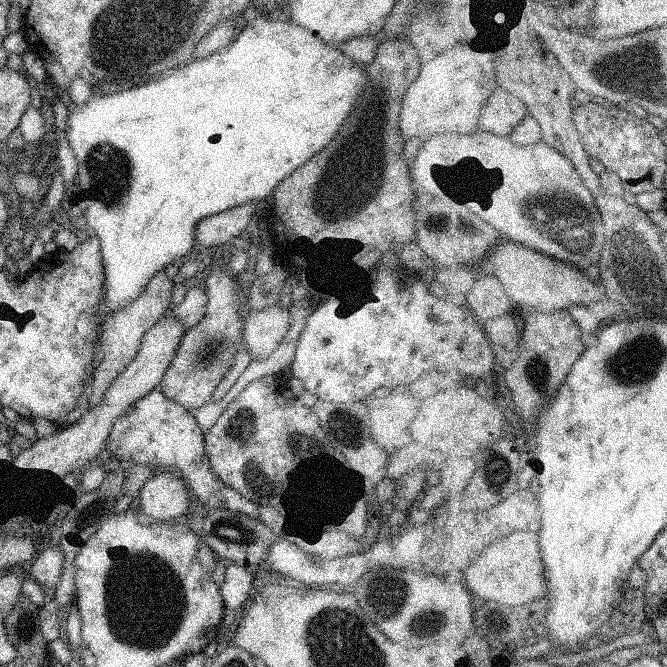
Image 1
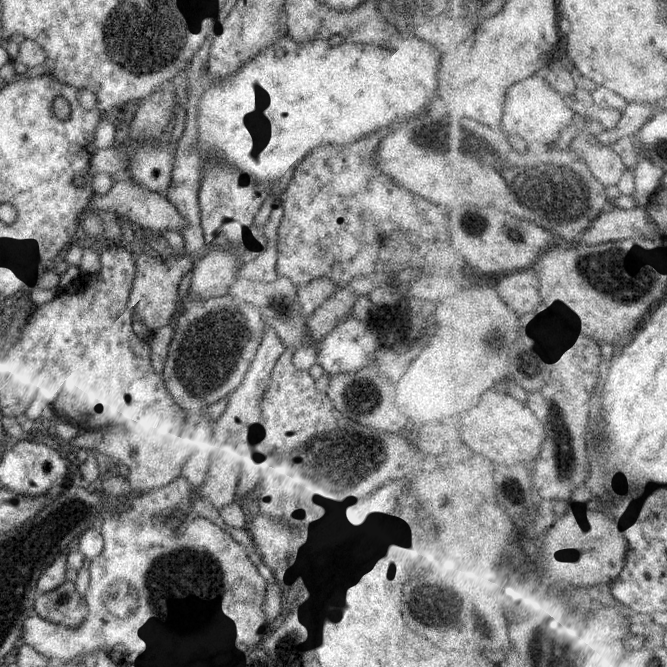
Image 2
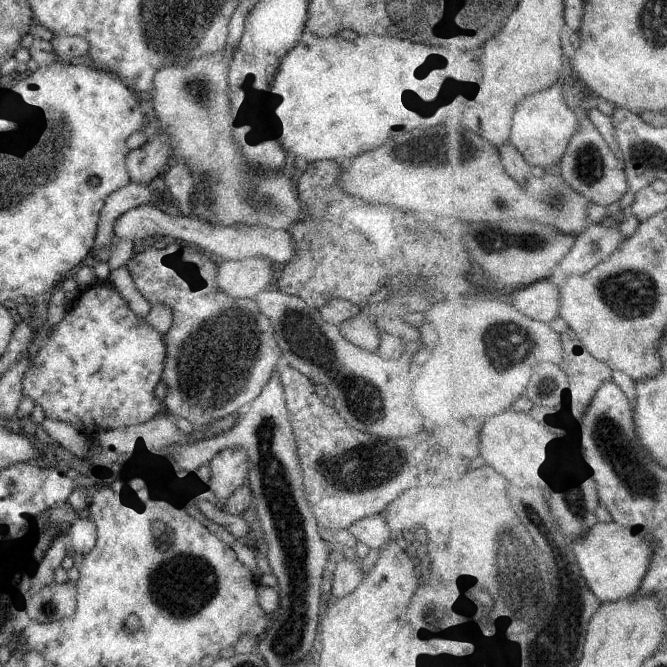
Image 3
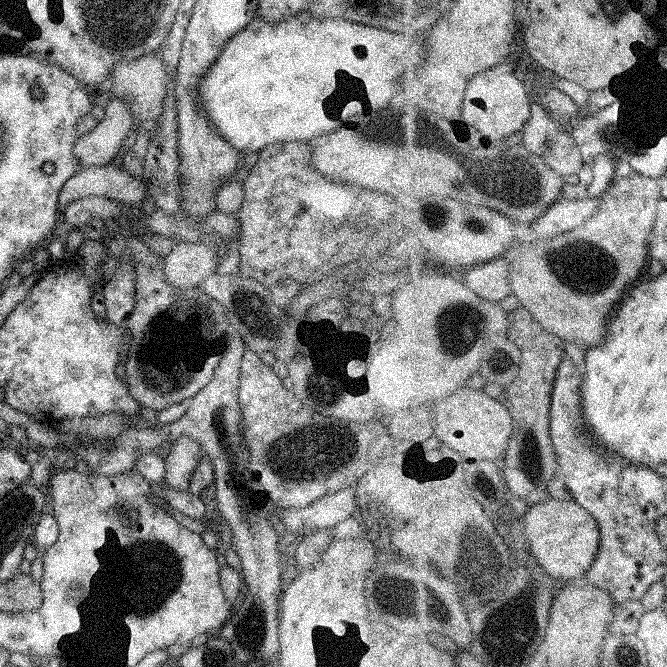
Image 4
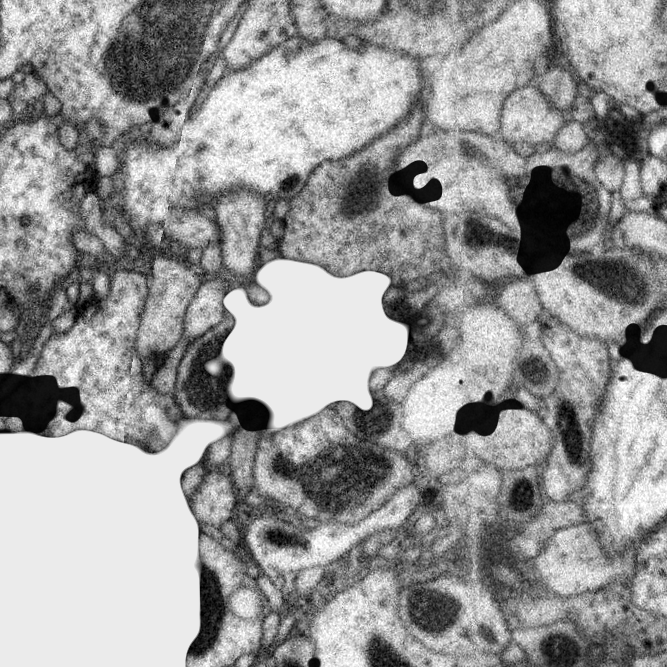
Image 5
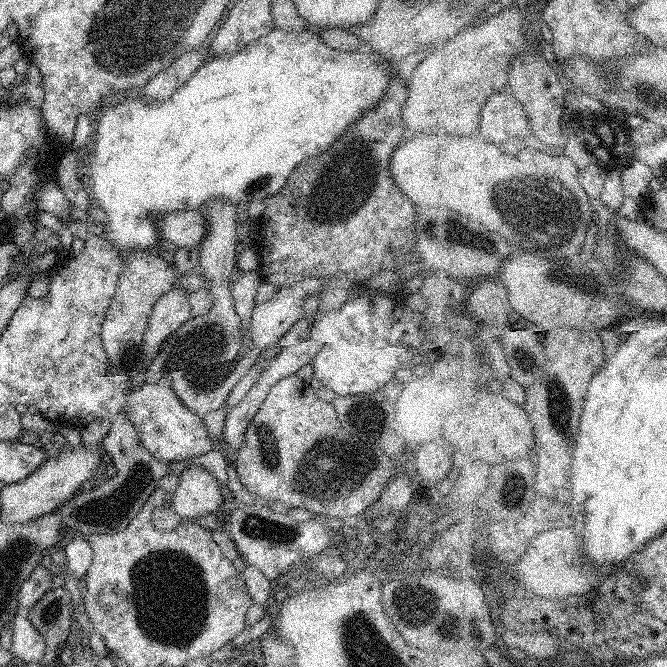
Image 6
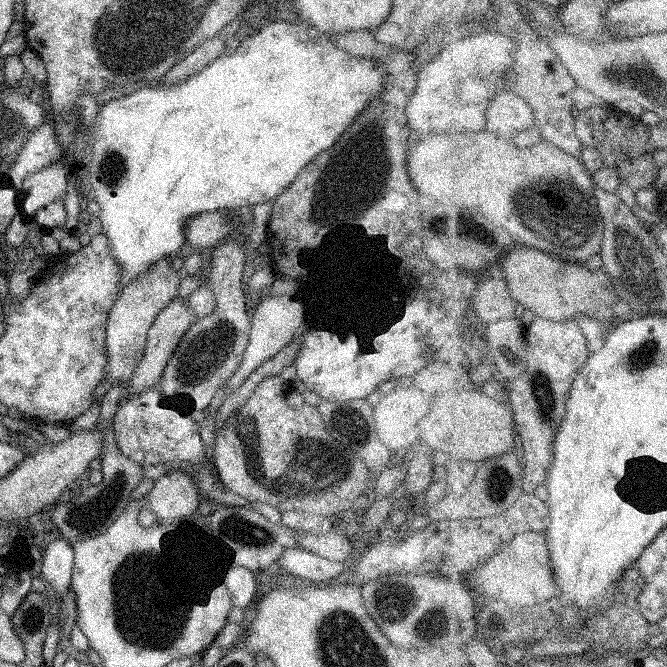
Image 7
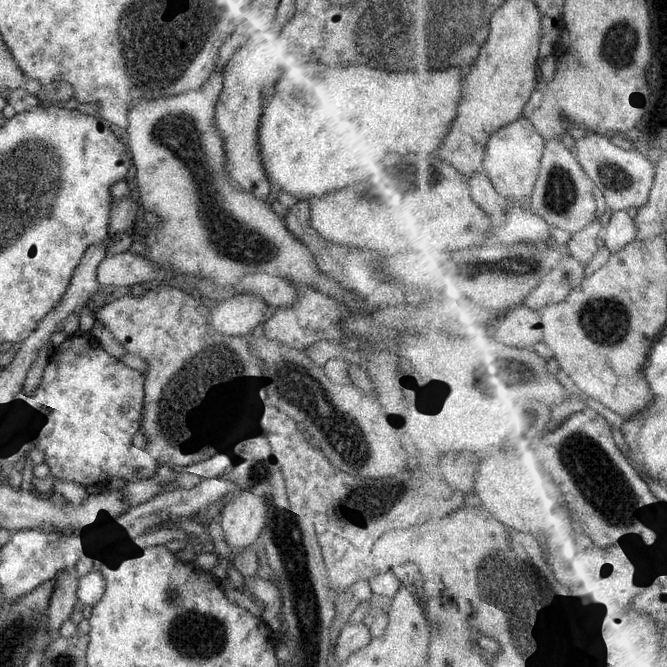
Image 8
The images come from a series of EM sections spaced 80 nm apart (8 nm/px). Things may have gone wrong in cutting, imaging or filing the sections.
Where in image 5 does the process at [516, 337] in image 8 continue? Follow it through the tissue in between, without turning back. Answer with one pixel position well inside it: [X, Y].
[521, 299]

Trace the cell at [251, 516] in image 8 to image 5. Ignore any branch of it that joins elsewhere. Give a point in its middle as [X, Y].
[213, 501]

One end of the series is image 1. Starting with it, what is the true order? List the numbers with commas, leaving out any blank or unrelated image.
1, 7, 6, 5, 2, 4, 3, 8

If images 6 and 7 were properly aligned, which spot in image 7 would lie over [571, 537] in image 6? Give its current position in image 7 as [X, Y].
[559, 539]

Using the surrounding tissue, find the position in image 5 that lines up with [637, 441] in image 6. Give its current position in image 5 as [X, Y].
[640, 437]

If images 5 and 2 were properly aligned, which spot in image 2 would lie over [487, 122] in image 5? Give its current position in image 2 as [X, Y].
[484, 111]

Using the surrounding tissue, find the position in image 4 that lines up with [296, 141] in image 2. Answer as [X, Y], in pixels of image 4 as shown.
[267, 119]

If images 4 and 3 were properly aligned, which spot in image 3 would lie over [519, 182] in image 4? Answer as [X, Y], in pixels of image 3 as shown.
[561, 204]

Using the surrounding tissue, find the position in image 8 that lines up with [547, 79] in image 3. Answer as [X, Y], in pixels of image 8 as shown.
[514, 105]

